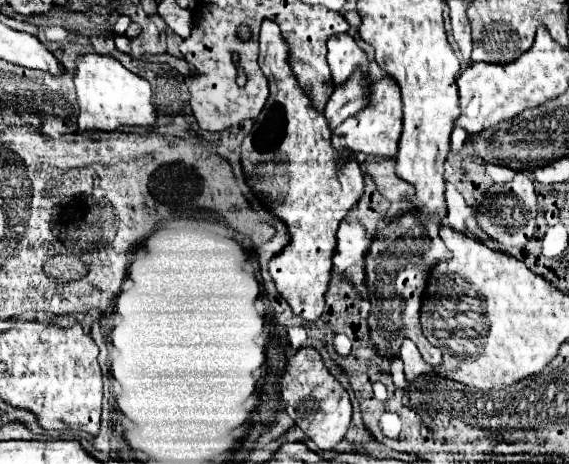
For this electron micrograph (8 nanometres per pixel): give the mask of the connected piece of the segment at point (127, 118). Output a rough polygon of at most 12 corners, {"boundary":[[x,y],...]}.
{"boundary":[[77,57],[79,131],[157,125],[151,85]]}

